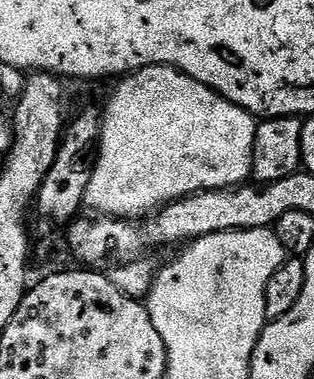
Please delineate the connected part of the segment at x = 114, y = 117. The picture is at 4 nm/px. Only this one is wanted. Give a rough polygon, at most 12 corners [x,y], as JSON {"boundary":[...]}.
{"boundary":[[175,67],[120,78],[85,200],[136,221],[252,178],[256,116]]}

